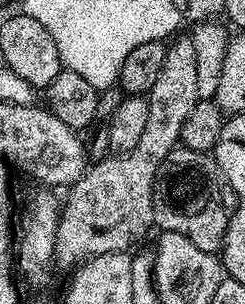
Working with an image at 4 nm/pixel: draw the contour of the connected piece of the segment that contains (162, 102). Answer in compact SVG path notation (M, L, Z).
M178 35L168 46L164 61L157 81L148 91L149 104L148 121L144 131L137 140L137 145L124 154L113 154L103 158L97 163L92 163L81 180L72 185L66 194L64 204L60 211L55 237L55 262L58 265L78 267L90 258L117 254L130 251L134 242L139 242L150 230L153 230L155 209L153 208L153 188L155 187L156 174L161 163L168 158L169 152L175 150L180 143L182 125L193 110L194 104L200 101L197 92L197 58L190 35Z

